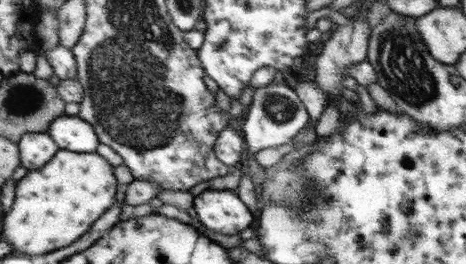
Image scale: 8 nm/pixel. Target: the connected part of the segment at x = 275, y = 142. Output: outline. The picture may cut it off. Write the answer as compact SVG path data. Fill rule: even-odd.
M270 83L256 89L248 110L242 128L248 146L248 172L258 171L261 173L264 169L256 164L253 156L263 149L291 143L293 137L309 124L309 113L305 109L305 105L301 103L301 99L297 97L297 93L291 87L287 87L285 83L282 85Z

